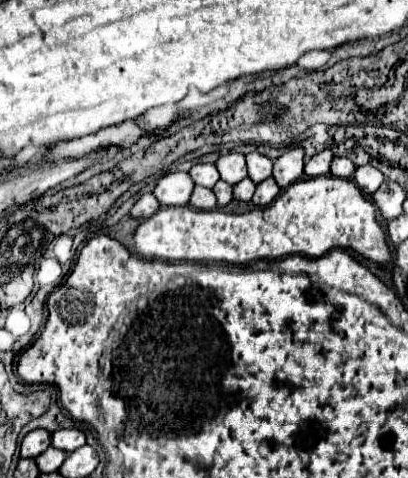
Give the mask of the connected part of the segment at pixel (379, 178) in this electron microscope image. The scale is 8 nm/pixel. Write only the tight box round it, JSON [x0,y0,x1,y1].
[353,166,385,194]

